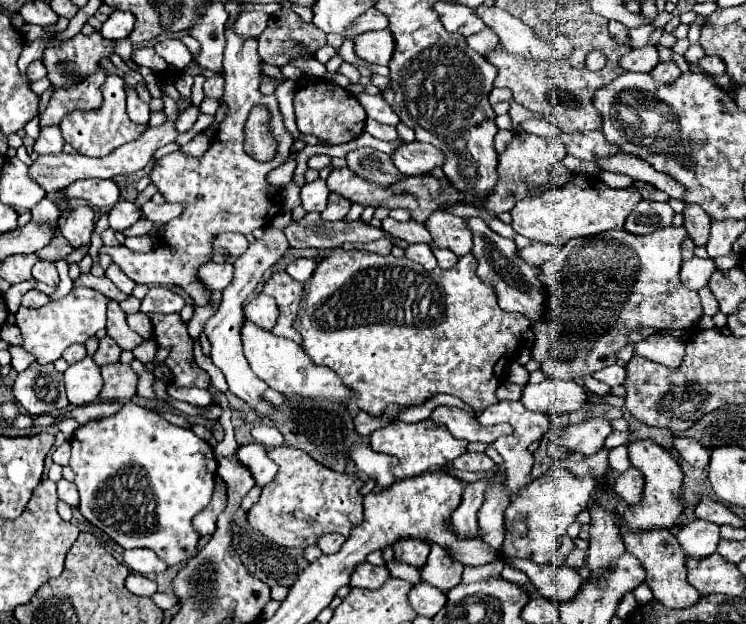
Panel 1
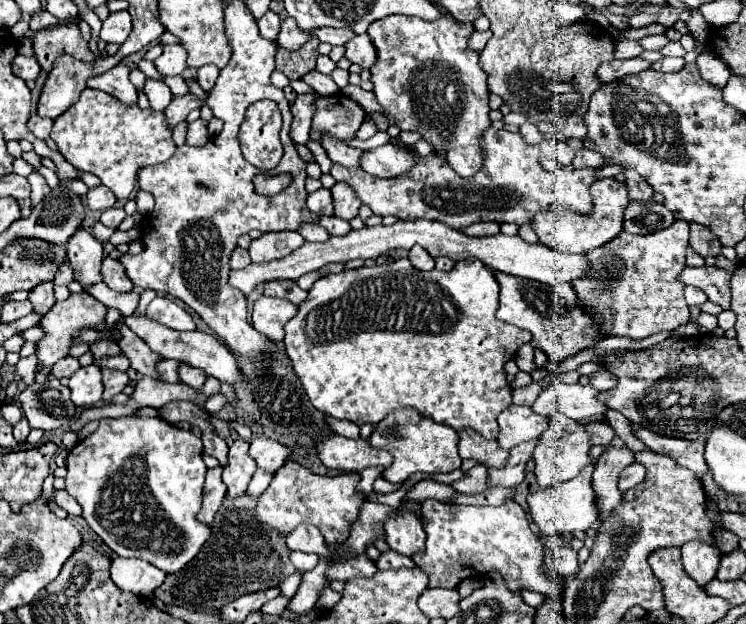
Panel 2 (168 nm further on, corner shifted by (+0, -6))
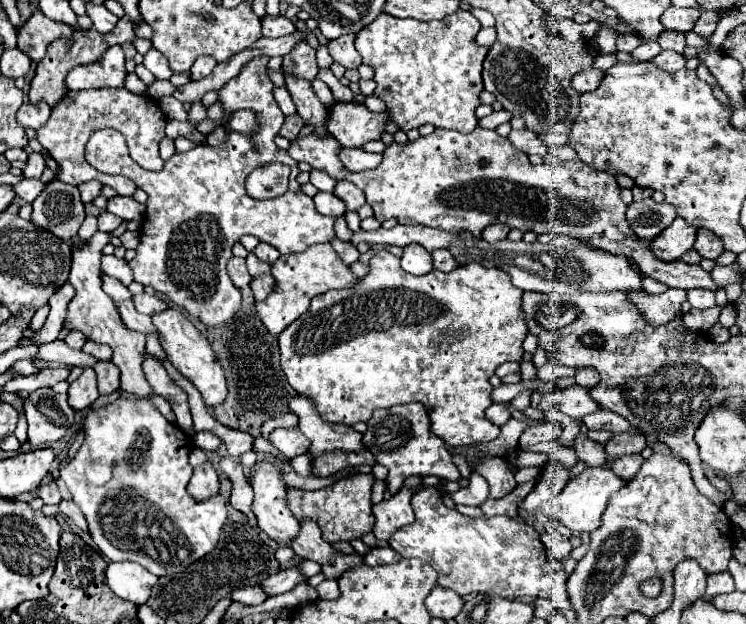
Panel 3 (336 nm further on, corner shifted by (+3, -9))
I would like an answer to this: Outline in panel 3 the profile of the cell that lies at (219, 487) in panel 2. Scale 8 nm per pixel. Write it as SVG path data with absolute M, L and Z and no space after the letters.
M210 461L194 467L194 475L188 483L188 493L194 495L198 501L218 493L218 473Z

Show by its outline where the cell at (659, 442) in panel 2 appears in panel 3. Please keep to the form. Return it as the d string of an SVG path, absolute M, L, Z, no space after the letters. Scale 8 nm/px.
M606 409L588 413L586 417L582 417L582 421L588 429L602 429L602 431L610 431L610 433L624 433L626 429L634 429L626 419L618 417L618 413L612 413Z

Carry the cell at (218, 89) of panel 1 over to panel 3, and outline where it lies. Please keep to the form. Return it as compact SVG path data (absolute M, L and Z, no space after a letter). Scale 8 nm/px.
M202 55L202 57L198 57L196 61L194 61L194 65L192 65L192 69L190 69L190 77L194 79L194 81L200 81L200 79L204 79L204 77L208 77L210 73L212 73L212 69L216 67L216 59L214 57L208 57L208 55Z

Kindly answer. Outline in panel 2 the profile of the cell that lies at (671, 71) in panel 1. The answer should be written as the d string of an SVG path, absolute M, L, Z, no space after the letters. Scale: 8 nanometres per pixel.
M663 58L661 62L655 62L655 64L651 64L653 66L653 70L657 70L657 72L679 72L683 66L685 66L685 60L683 58Z

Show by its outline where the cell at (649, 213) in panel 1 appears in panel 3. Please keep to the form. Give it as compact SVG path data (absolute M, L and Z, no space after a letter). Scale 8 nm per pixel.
M644 199L644 201L634 201L628 205L626 219L630 221L632 229L638 233L638 237L654 239L658 237L676 217L674 205L662 201L656 203L654 199Z

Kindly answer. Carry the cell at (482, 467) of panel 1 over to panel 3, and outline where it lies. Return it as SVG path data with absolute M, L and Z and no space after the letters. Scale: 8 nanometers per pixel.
M480 473L470 475L470 483L464 489L458 489L452 493L452 499L456 505L470 505L470 507L480 507L488 499L488 483Z

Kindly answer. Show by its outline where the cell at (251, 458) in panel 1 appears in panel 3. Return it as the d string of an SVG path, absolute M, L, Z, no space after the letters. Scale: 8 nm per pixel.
M298 427L274 429L270 435L270 443L280 453L284 453L288 459L292 459L300 453L308 453L308 447L310 447L310 441L304 437L304 433Z

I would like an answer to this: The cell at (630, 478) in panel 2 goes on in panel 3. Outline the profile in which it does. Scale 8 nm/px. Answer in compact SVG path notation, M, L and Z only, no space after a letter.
M634 453L634 455L624 455L624 457L616 457L610 465L610 469L614 469L614 473L618 473L622 479L632 479L634 473L638 473L640 465L642 465L642 455Z

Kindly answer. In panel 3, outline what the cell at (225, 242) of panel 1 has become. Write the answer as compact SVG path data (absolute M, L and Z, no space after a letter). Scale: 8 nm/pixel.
M232 257L232 259L228 261L228 275L230 275L232 283L234 283L238 289L244 287L244 285L248 285L248 283L252 281L252 277L250 277L250 273L248 273L248 269L246 269L246 263L244 263L244 259L240 259L240 257Z

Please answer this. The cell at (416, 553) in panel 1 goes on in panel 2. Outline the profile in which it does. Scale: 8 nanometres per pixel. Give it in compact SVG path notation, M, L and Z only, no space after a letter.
M401 504L401 512L397 518L389 518L385 524L385 542L391 550L403 556L415 556L425 552L425 530L421 522L415 518L413 510L407 504Z

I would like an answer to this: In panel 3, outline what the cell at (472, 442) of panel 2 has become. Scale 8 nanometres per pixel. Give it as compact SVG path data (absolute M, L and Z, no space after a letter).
M502 457L480 461L476 471L488 481L490 499L502 499L508 493L512 493L514 487L518 485L514 481L514 473L510 473L508 467L506 467L506 459L502 459Z

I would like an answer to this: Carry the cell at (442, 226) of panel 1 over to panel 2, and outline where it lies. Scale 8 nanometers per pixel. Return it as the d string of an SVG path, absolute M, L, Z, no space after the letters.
M477 222L477 224L471 224L471 226L465 226L461 228L463 234L469 234L469 236L495 236L499 234L499 224L497 222Z

